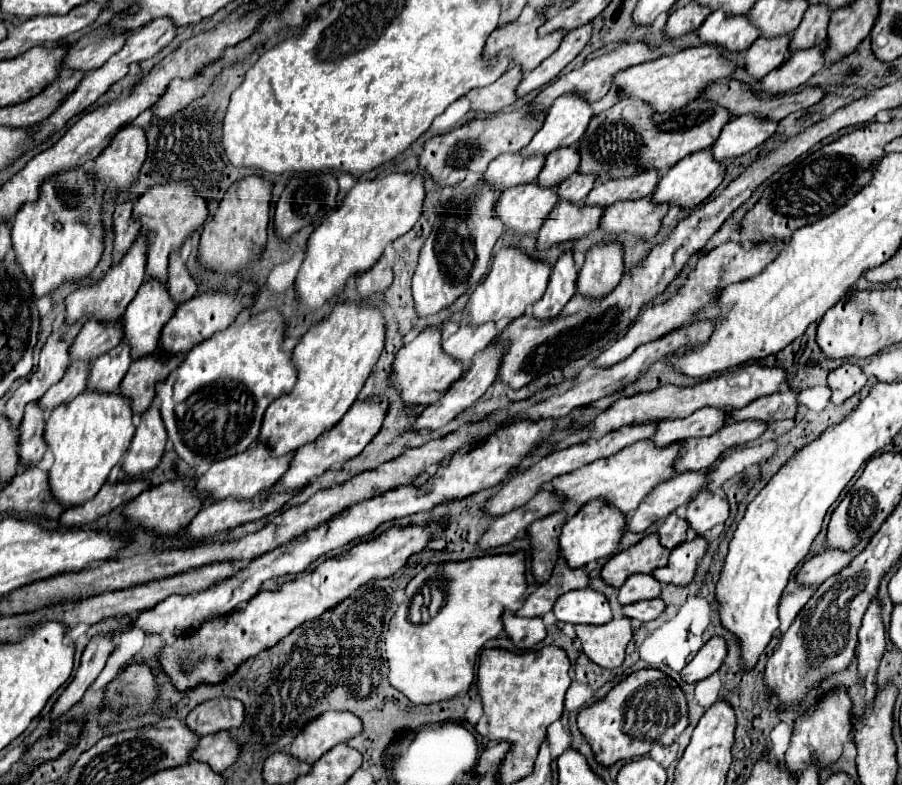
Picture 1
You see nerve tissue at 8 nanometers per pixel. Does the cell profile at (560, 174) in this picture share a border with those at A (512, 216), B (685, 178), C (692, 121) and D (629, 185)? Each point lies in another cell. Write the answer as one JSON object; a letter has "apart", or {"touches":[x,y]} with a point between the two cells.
{"A":{"touches":[544,185]},"B":"apart","C":{"touches":[579,157]},"D":"apart"}

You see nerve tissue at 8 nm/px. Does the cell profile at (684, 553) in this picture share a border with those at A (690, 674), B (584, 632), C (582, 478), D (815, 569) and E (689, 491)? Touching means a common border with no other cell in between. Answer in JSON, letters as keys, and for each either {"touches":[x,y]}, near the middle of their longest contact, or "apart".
{"A":"apart","B":"apart","C":"apart","D":"apart","E":"apart"}

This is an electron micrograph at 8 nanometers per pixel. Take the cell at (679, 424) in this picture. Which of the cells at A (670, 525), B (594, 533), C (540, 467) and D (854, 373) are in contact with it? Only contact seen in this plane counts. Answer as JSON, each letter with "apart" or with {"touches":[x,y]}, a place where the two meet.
{"A":"apart","B":"apart","C":{"touches":[654,431]},"D":"apart"}

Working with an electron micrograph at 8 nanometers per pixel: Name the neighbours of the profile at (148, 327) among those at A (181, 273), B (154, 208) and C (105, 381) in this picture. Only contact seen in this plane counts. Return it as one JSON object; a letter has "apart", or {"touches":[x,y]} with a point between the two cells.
{"A":{"touches":[170,295]},"B":{"touches":[156,279]},"C":{"touches":[130,348]}}

